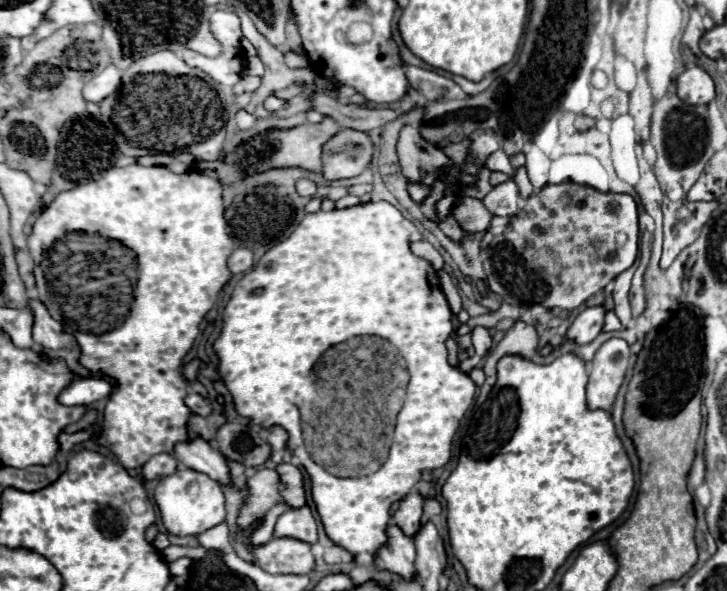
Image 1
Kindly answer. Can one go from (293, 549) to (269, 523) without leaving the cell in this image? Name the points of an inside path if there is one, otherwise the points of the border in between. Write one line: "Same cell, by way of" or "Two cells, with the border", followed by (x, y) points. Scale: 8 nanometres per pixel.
Two cells, with the border (249, 533), (251, 536), (251, 542), (255, 544), (255, 546), (262, 546), (262, 544), (266, 544), (266, 542), (269, 542), (274, 537)

